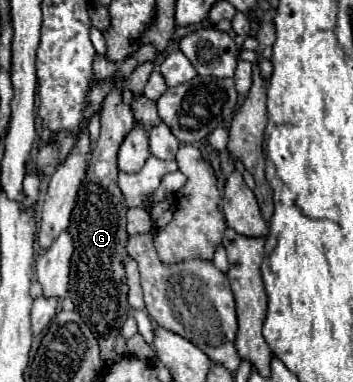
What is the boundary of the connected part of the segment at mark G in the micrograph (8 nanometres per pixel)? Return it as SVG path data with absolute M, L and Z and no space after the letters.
M141 64L133 70L133 74L125 80L117 80L115 88L107 94L103 108L101 108L101 138L95 142L89 168L85 174L85 180L79 186L77 204L73 208L69 234L75 244L75 254L71 258L71 286L73 292L69 294L75 300L75 310L81 314L81 318L87 322L91 332L95 334L101 358L109 366L115 360L127 356L125 338L121 336L121 326L129 314L127 306L127 284L123 280L125 276L125 260L127 252L123 246L123 240L127 240L125 232L125 200L121 190L117 188L117 152L127 136L127 132L133 130L133 114L131 108L121 102L121 90L131 88L137 96L143 94L145 82L149 80L149 74L153 72L153 64Z

